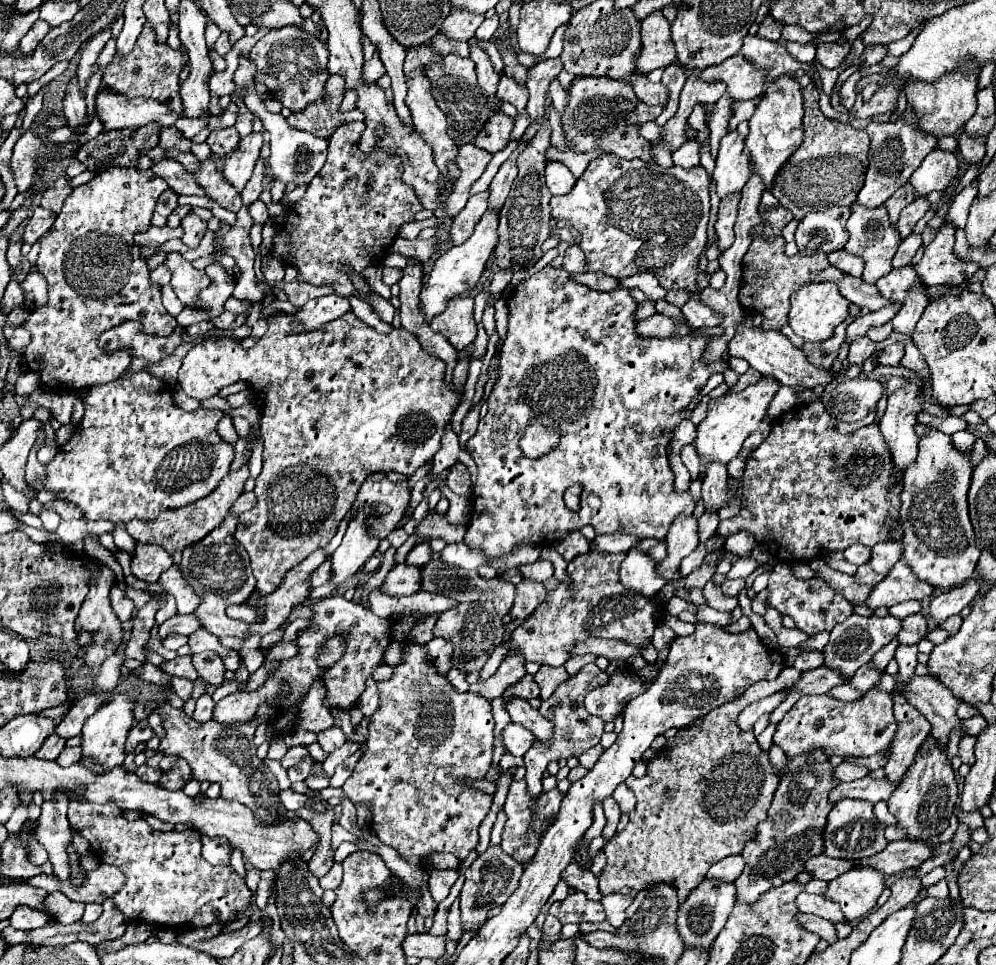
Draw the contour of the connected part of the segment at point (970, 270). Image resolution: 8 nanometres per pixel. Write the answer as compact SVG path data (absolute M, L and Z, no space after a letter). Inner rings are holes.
M942 225L936 233L936 239L924 249L924 257L914 267L926 285L960 285L970 281L980 269L978 263L962 261L954 255L954 233L954 225Z

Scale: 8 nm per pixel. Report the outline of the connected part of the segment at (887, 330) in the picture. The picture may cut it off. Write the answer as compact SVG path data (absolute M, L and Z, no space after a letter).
M886 323L886 325L882 325L882 327L872 327L870 331L866 331L866 335L868 335L874 343L880 343L880 341L888 339L890 333L892 333L892 323Z

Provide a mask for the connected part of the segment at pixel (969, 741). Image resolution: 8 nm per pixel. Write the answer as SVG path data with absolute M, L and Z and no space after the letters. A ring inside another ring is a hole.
M964 735L962 739L960 739L960 745L958 745L958 755L960 755L960 759L962 759L962 763L968 763L968 765L974 765L974 743L976 743L976 739L974 737L970 737L970 735Z

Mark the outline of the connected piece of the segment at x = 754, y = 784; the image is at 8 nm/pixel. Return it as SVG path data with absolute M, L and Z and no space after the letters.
M786 667L780 679L754 683L740 695L740 699L712 709L700 725L680 729L676 733L678 745L662 749L662 753L658 753L656 759L648 763L648 771L644 777L630 775L630 779L626 779L626 785L636 795L636 807L634 811L630 811L630 823L604 847L608 865L600 877L602 895L622 893L634 897L638 891L646 889L652 883L674 881L678 889L678 901L684 903L688 893L698 887L698 883L706 877L710 865L728 855L742 853L744 845L754 835L756 823L766 819L766 811L778 787L778 775L770 763L768 751L758 745L754 733L738 729L736 715L746 707L748 699L762 699L780 689L788 689L798 683L800 675L802 671L798 671L796 667Z

